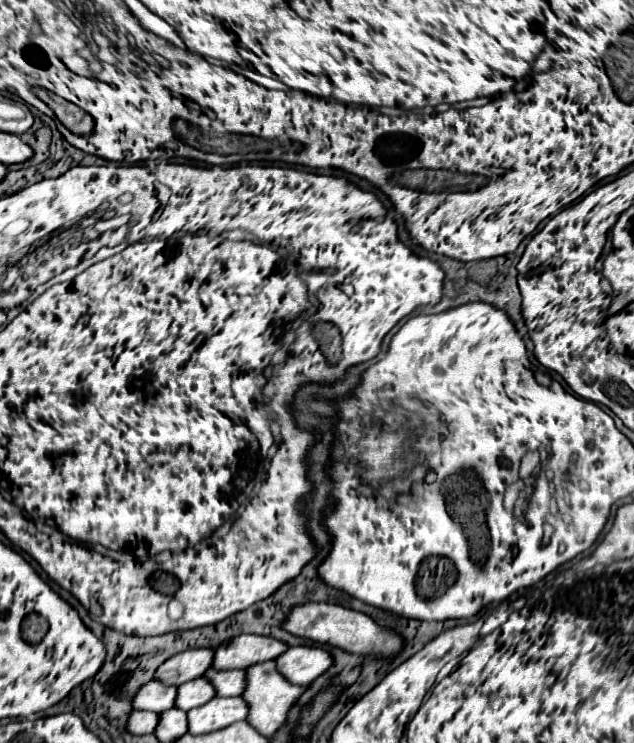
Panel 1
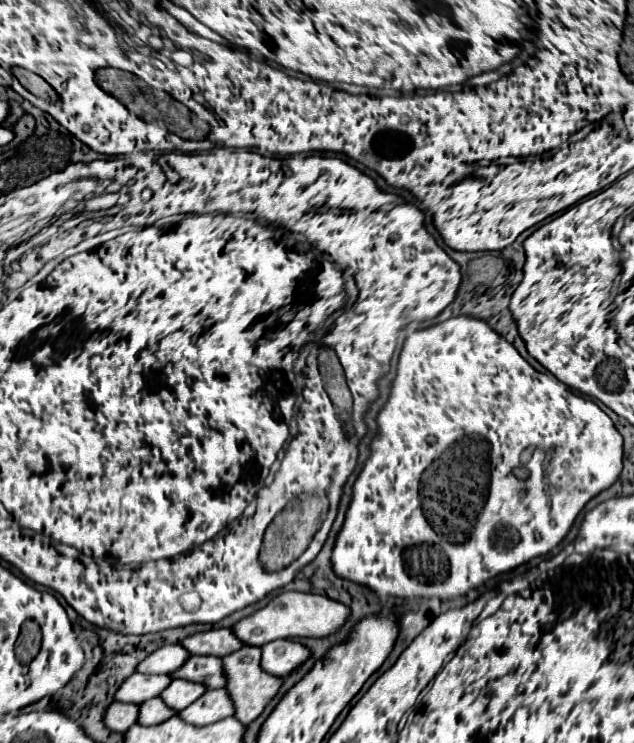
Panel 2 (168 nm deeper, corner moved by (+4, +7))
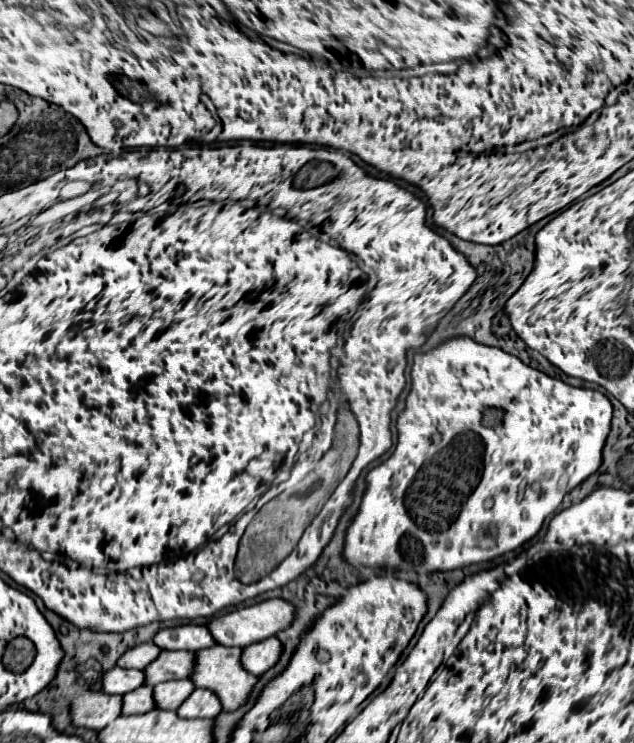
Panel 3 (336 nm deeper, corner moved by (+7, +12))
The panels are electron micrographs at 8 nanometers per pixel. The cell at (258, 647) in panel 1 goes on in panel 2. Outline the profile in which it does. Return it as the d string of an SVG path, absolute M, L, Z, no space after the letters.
M230 629L202 631L194 637L186 637L180 645L188 649L190 655L214 655L214 657L224 657L242 647L242 643Z

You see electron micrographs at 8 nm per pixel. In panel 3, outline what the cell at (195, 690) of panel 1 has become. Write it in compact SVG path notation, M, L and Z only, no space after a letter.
M169 680L161 682L153 688L155 692L155 704L157 708L165 710L177 710L181 702L187 700L187 696L195 690L195 684L191 680Z

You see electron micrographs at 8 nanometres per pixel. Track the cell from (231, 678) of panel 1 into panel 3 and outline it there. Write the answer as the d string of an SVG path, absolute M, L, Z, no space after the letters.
M161 652L161 658L157 658L149 668L145 668L145 674L149 676L149 686L155 686L159 682L167 680L181 680L181 678L169 678L169 676L193 676L197 666L197 654L195 652Z

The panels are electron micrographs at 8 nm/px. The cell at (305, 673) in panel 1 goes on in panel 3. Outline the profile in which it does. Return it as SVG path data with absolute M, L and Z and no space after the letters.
M267 638L257 644L251 644L249 648L245 648L245 656L243 656L247 672L255 676L265 674L269 668L273 668L279 662L281 652L283 652L283 644L277 638Z

